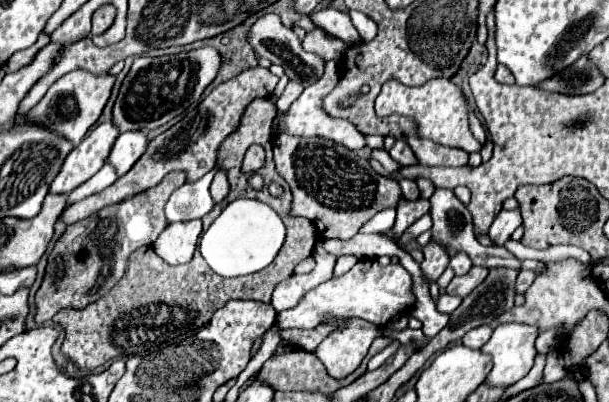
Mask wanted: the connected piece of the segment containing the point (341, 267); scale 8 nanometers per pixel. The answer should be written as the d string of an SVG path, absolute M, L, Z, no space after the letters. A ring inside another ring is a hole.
M343 255L343 257L337 257L337 263L335 263L335 271L333 271L333 277L339 277L343 273L347 273L359 259L353 257L353 255Z

